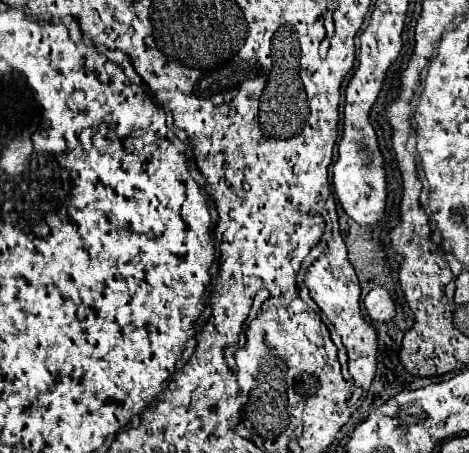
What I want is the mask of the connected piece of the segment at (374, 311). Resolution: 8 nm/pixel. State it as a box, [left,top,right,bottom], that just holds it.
[365,287,395,323]

